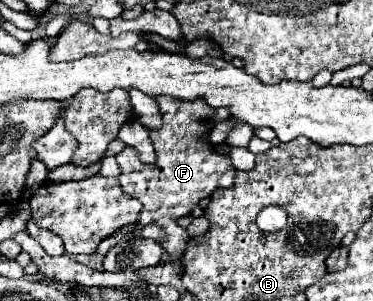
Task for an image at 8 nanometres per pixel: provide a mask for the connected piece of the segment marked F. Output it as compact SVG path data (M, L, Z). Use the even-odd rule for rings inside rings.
M160 95L154 99L162 115L162 125L158 129L148 129L150 141L156 151L156 163L152 165L142 163L134 147L126 147L122 153L116 155L116 161L122 171L122 191L128 193L130 197L136 197L142 203L140 219L136 223L122 227L118 233L128 233L134 229L142 229L146 225L156 225L166 233L164 241L160 241L160 247L168 255L180 257L190 237L186 229L178 225L178 219L182 215L190 215L192 209L198 207L200 199L210 197L214 189L234 185L236 169L232 165L230 155L218 153L214 145L208 141L210 127L212 127L208 115L216 111L214 107L210 107L201 98L182 101L170 95L164 97Z

